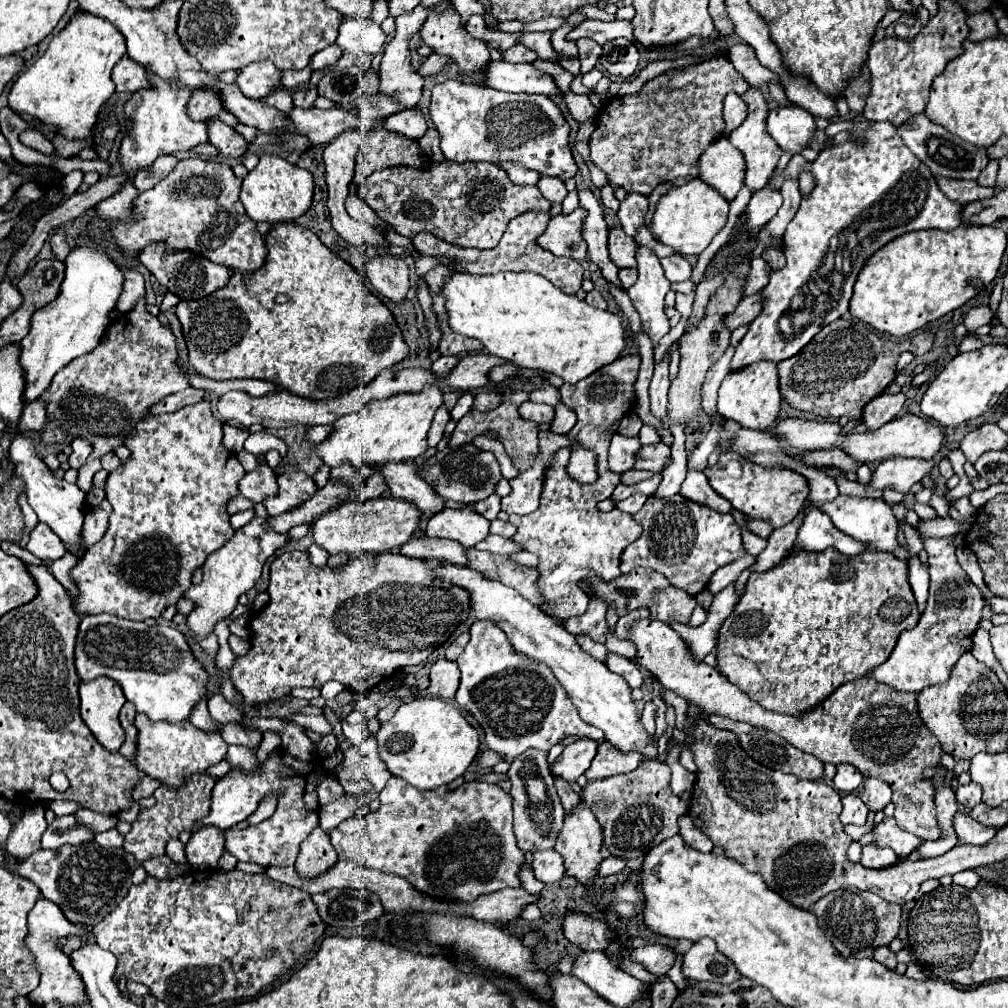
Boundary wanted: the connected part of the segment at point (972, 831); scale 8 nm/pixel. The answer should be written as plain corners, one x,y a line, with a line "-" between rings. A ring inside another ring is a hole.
959,812
953,816
953,828
955,828
955,834
961,842
965,844
985,844
987,840
991,840
995,836
997,830
991,830
991,828
983,828
983,824
975,822
969,814
965,812

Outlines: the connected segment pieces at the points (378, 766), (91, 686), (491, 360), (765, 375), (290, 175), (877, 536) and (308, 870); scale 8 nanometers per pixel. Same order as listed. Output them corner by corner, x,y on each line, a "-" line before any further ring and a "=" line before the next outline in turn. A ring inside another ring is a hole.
369,738
361,746
351,746
343,755
343,772
335,774
337,780
367,780
375,786
377,792
385,788
391,772
379,756
375,738
=
107,676
81,682
79,698
81,718
87,728
109,752
117,752
125,740
125,732
119,724
119,710
125,702
125,694
119,684
=
475,352
475,354
467,354
457,368
449,374
449,378
445,378
445,382
451,388
457,390
469,390
469,388
483,388
489,384
489,370
497,364
507,364
505,360
499,360
491,354
485,352
=
759,362
759,364
751,364
751,368
743,368
743,372
731,372
725,376
719,388
717,408
723,418
737,422
741,428
765,432
777,422
781,400
783,398
779,394
779,384
777,384
777,364
=
271,154
259,158
259,164
245,176
241,188
241,204
245,206
245,212
253,222
269,222
269,224
291,222
307,212
311,198
313,198
313,176
307,170
289,164
281,156
=
837,496
831,502
823,502
819,506
823,514
827,514
833,522
833,526
857,540
863,540
869,544
869,548
875,550
885,550
885,552
895,552
899,548
897,542
897,528
899,522
891,512
891,506
885,504
885,500
871,500
871,498
859,498
859,496
=
317,826
307,840
303,840
295,868
303,876
319,876
317,872
325,872
325,868
331,868
337,860
337,852
333,844
329,842
329,834
323,832
321,826

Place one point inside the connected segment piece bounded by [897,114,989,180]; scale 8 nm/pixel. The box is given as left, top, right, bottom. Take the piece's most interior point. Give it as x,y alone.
946,154

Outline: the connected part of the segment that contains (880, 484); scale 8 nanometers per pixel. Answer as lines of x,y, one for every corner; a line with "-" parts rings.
889,458
881,462
873,470
871,486
875,488
893,488
901,494
907,494
909,488
919,482
925,474
933,470
933,460
921,460
921,458

